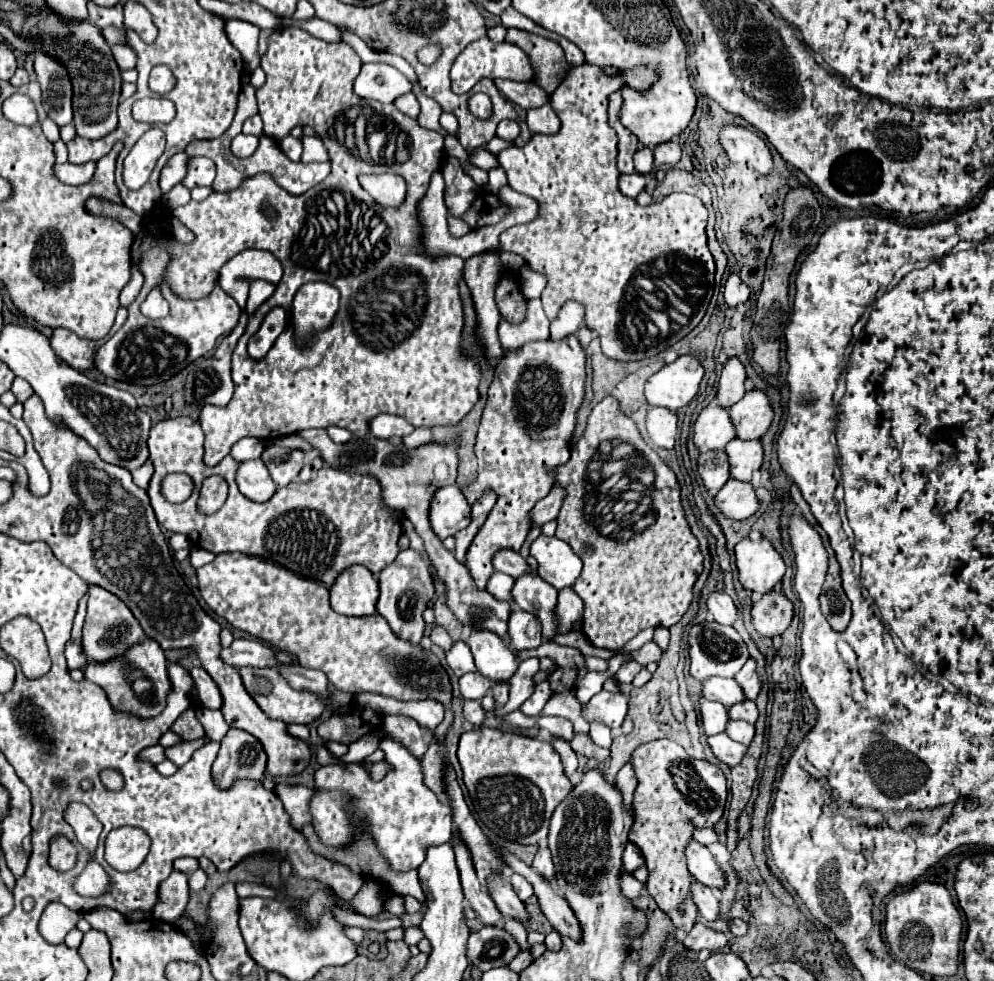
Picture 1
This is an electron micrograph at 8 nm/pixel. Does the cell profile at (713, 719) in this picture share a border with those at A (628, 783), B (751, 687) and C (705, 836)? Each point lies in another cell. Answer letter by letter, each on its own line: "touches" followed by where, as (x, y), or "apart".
A: apart
B: apart
C: apart

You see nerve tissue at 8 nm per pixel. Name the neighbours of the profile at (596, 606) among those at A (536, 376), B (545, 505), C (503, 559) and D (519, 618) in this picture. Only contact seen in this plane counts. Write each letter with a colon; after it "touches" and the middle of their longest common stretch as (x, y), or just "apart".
A: touches (560, 464)
B: touches (561, 500)
C: apart
D: apart

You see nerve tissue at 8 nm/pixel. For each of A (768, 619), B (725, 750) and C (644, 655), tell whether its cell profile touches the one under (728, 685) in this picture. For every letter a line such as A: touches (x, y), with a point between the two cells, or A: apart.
A: apart
B: apart
C: apart

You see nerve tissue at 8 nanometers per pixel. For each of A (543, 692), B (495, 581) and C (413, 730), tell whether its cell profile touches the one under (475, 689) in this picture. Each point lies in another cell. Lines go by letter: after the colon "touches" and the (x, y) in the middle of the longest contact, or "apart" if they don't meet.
A: apart
B: apart
C: apart

